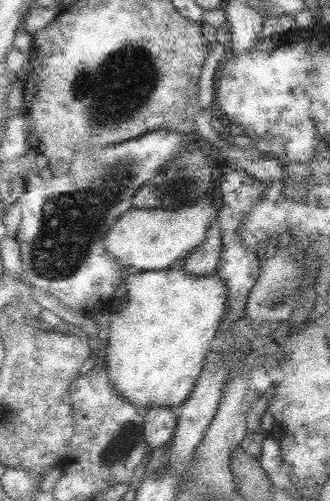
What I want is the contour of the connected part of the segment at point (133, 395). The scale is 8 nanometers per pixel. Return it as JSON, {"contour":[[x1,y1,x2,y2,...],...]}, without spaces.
{"contour":[[166,268,164,271,146,271,130,274,125,279,126,287,126,305,120,307,120,311,116,313,116,319,114,323,110,325,110,339,108,339,108,355,106,355,106,367,110,384,114,387,114,390,123,398,126,399,131,405,136,405,138,408,144,408,147,410,143,421,143,436,148,444,148,449,156,451,159,447,162,447,165,443,173,440,175,429,177,426,177,417,174,416,174,406,181,406,184,401,188,400,190,393,196,386,198,376,206,364,206,355,209,353,209,345,213,341,215,336,218,336,218,328,220,323,226,318,224,307,226,307,226,301,228,301,228,288,226,288,226,282,216,274,209,276,194,276,186,274,182,268]]}

